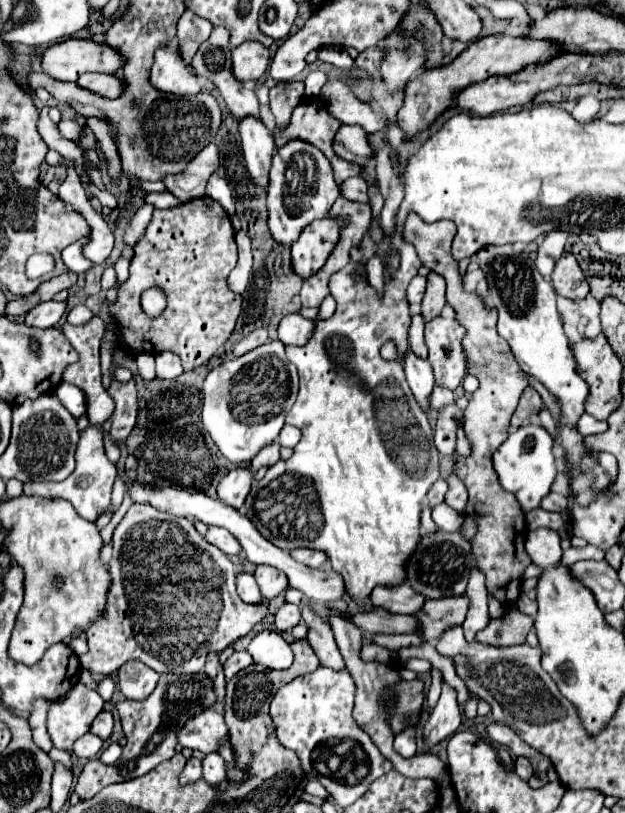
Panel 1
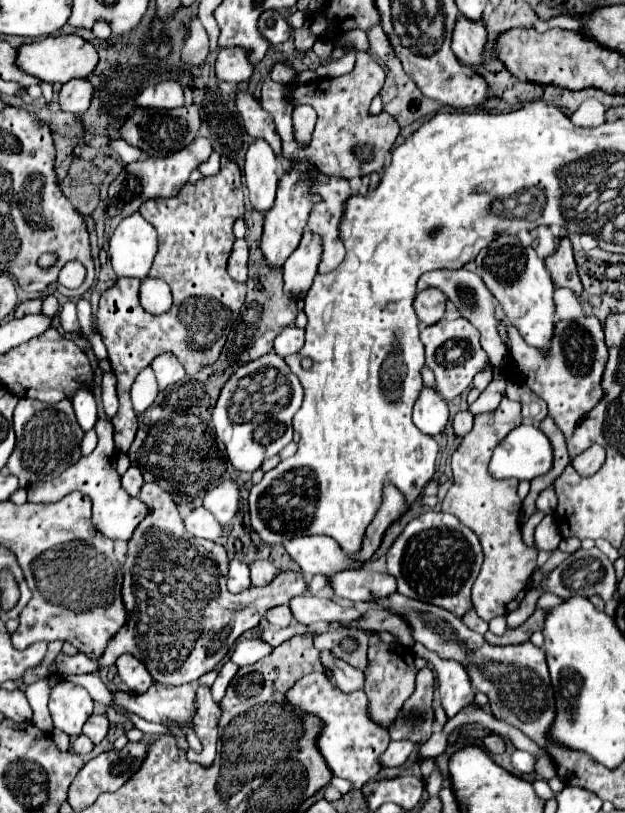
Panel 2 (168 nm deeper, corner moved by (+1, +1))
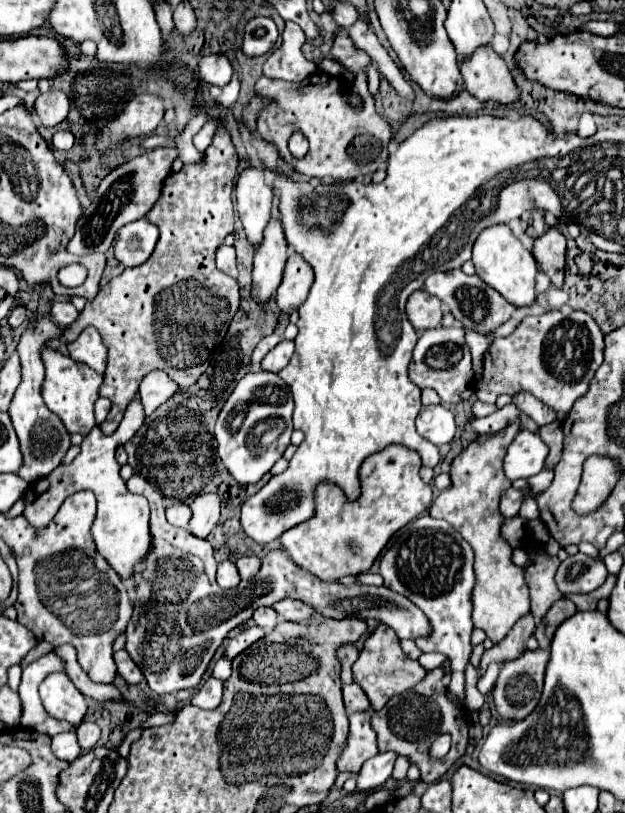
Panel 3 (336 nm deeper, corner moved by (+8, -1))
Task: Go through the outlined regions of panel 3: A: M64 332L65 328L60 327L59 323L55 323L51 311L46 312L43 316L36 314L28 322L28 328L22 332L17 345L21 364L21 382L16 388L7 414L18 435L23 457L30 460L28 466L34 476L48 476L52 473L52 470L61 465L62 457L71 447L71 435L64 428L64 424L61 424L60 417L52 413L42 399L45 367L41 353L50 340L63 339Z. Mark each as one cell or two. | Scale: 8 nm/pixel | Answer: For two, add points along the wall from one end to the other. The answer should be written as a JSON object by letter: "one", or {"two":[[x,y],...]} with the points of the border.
{"A":"one"}

